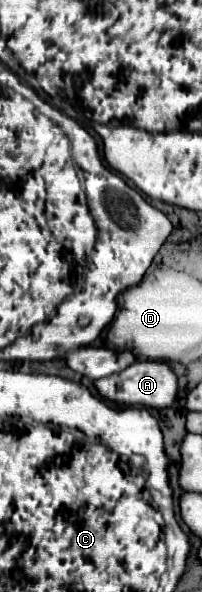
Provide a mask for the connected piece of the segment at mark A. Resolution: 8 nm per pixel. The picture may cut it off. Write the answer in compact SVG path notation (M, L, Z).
M141 360L133 366L129 366L129 370L123 370L121 374L103 378L95 382L97 392L107 398L113 400L117 404L127 404L127 406L147 406L147 408L167 408L177 400L177 392L179 392L179 380L177 374L173 372L169 362L163 360Z

